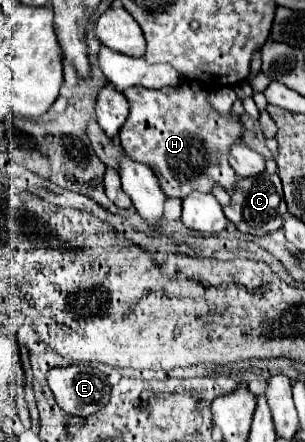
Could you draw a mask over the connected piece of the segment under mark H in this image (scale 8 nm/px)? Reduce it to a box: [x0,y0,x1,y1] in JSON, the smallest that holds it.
[119,82,243,200]

